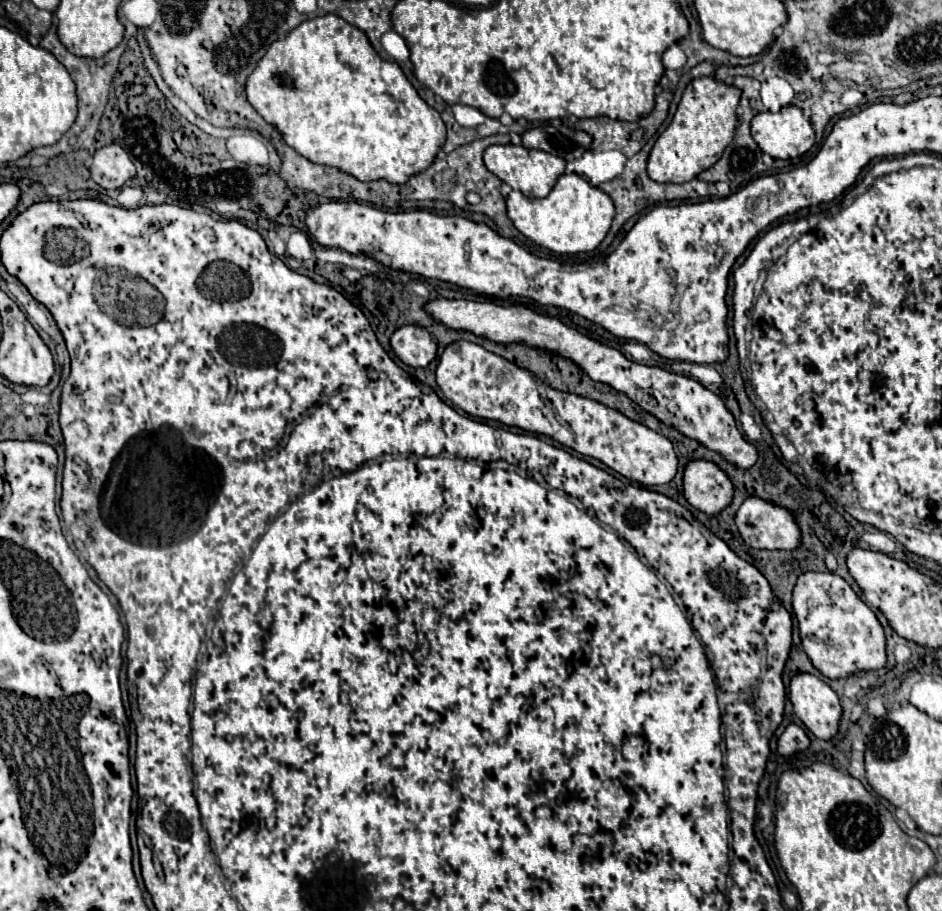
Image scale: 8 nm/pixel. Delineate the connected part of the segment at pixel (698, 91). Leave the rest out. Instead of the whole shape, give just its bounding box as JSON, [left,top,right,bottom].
[648,76,740,182]

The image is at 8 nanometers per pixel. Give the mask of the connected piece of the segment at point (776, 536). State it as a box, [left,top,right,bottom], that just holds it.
[734,496,800,550]

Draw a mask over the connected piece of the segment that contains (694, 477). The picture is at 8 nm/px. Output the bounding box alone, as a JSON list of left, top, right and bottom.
[684,460,732,510]

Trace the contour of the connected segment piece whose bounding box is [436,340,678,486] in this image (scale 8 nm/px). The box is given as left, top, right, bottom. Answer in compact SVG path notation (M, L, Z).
M458 340L444 348L436 364L436 382L442 394L466 414L516 426L532 434L550 436L584 456L602 460L631 482L644 486L668 484L668 480L678 472L674 446L662 434L596 400L554 390L542 380L530 376L528 370L484 350L474 342Z

